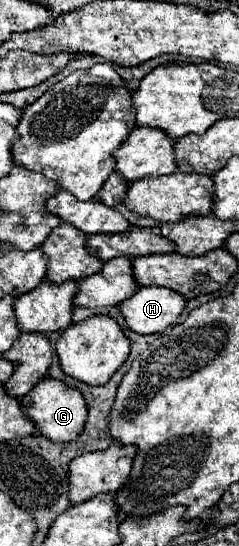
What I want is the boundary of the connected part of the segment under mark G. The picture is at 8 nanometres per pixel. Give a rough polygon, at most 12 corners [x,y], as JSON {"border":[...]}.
{"border":[[42,378],[20,398],[50,440],[72,442],[88,418],[80,390]]}

